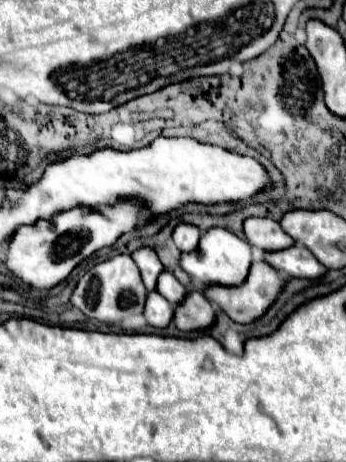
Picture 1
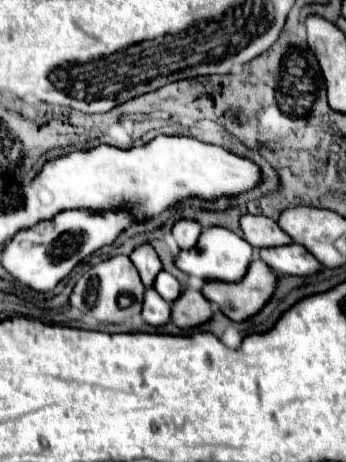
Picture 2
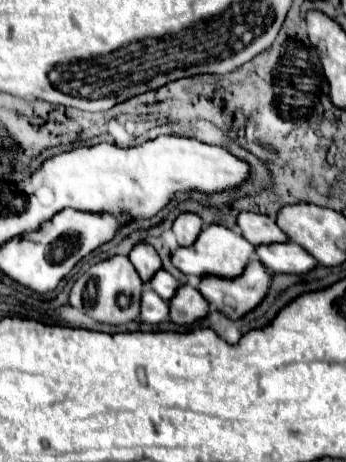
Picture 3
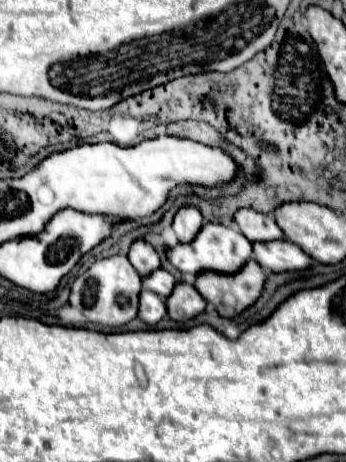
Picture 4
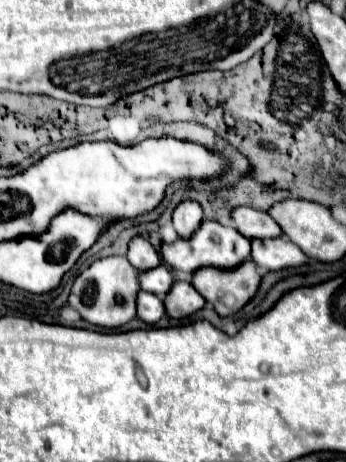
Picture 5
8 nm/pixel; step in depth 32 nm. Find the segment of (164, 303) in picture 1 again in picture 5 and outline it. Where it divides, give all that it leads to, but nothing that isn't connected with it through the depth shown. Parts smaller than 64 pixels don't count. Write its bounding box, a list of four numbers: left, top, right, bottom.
[138,292,164,324]

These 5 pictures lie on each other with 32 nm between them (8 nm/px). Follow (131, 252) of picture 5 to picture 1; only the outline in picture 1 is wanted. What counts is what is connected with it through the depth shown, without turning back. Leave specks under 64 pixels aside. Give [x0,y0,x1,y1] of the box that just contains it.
[132,246,164,290]

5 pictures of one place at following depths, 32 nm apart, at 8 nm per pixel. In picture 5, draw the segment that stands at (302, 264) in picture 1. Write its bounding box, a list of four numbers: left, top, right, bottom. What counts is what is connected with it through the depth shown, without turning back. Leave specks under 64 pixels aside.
[250,238,310,272]

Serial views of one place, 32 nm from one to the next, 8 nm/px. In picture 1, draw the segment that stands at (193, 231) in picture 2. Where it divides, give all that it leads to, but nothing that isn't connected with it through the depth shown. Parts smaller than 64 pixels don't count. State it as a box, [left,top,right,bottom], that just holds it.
[172,224,200,252]

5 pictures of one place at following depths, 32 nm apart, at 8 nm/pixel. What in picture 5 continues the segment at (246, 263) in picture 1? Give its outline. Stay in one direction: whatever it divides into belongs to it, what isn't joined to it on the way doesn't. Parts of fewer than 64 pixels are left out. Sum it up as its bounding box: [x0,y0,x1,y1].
[160,220,250,272]

